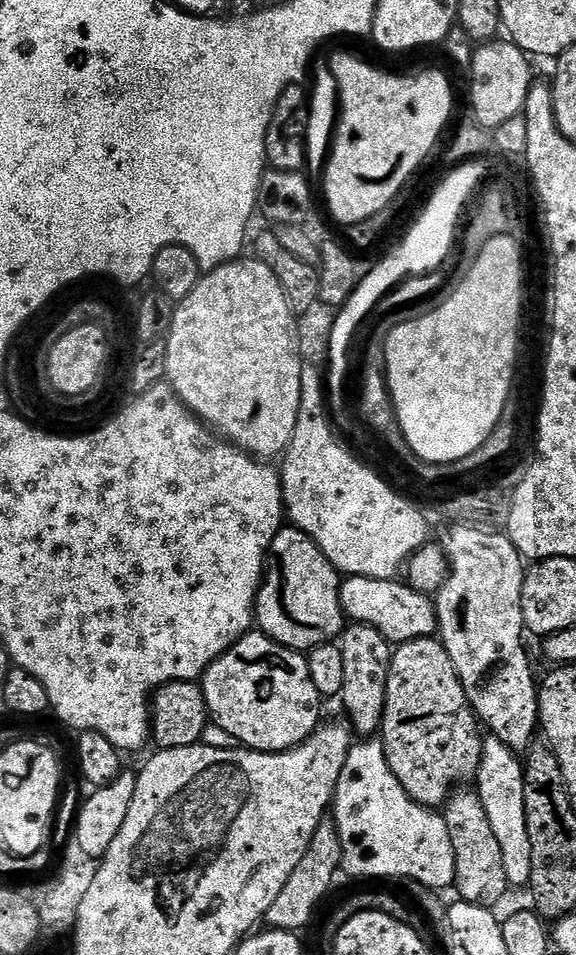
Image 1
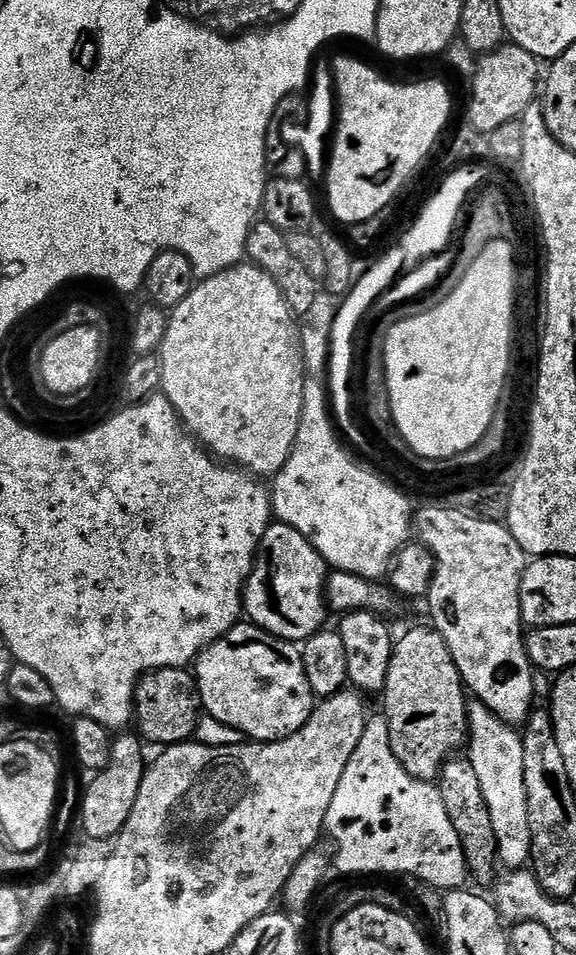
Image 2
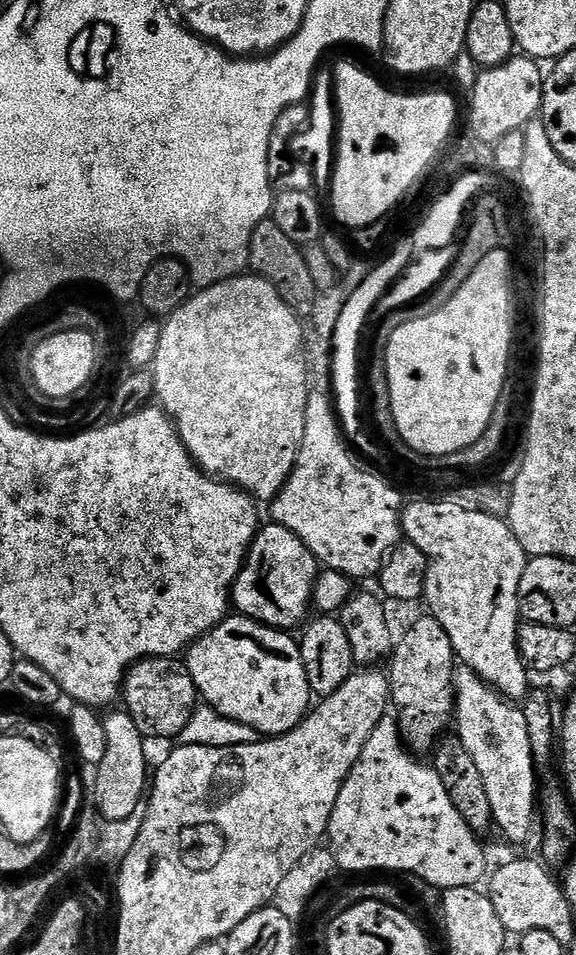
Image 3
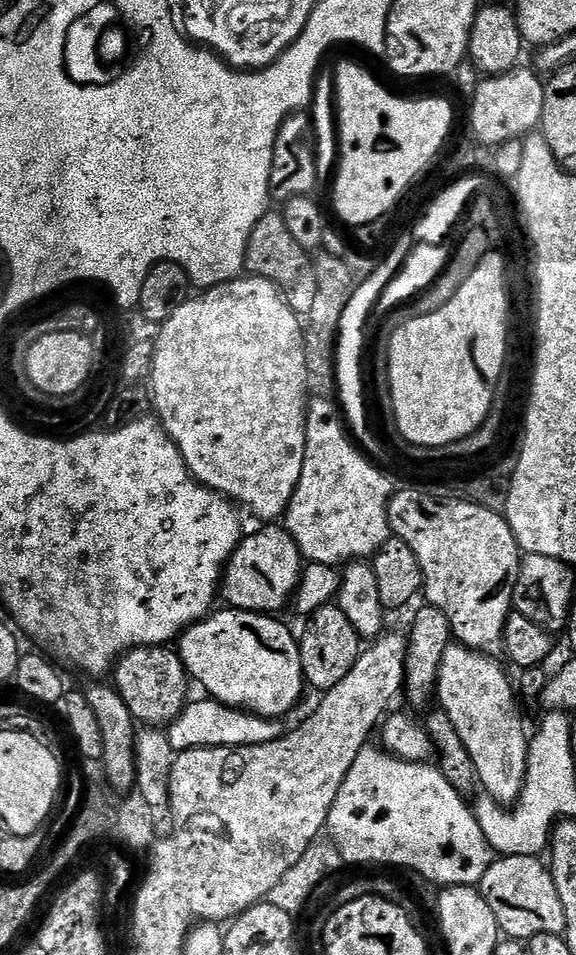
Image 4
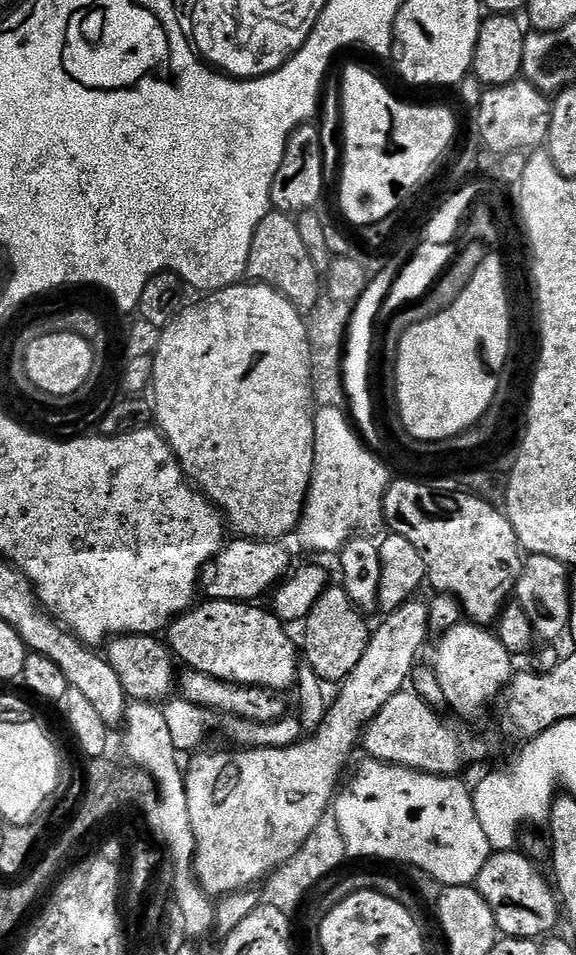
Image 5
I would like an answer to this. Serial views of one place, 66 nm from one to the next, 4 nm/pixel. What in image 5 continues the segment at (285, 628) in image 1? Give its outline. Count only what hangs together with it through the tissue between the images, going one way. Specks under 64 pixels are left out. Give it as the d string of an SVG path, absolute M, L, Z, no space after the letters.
M236 538L236 541L225 543L215 558L200 571L199 591L205 592L208 600L239 600L241 602L256 602L260 595L271 593L276 585L288 575L288 552L283 543L275 540L253 540L251 538Z

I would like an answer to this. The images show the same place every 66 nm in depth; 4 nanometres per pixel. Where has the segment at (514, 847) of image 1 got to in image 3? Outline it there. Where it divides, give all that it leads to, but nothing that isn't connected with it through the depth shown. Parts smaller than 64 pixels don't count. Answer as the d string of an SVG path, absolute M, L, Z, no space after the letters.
M459 667L453 675L453 684L456 694L456 735L482 775L493 825L506 839L523 845L533 835L532 822L534 818L536 820L538 802L538 768L532 756L526 717L519 705L505 700L469 668Z

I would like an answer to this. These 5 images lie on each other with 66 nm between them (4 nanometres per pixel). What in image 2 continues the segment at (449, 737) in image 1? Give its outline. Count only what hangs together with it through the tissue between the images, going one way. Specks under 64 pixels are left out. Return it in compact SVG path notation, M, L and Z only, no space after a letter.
M431 626L412 628L404 637L395 641L390 670L384 683L382 699L384 708L382 715L387 718L390 726L390 746L402 762L404 769L419 780L435 781L440 775L445 761L453 755L452 752L460 743L465 743L468 733L469 701L466 697L464 683L460 681L458 666L450 658L450 650L442 638L442 634Z

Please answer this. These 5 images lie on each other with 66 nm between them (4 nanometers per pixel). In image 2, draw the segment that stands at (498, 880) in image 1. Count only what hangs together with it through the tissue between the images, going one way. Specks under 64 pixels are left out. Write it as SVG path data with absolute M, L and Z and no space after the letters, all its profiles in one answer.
M468 758L456 759L445 761L438 777L438 787L450 822L454 823L454 828L463 842L463 852L466 854L471 877L474 880L486 882L493 876L494 864L496 866L498 862L497 838L490 821L490 810L474 766Z

